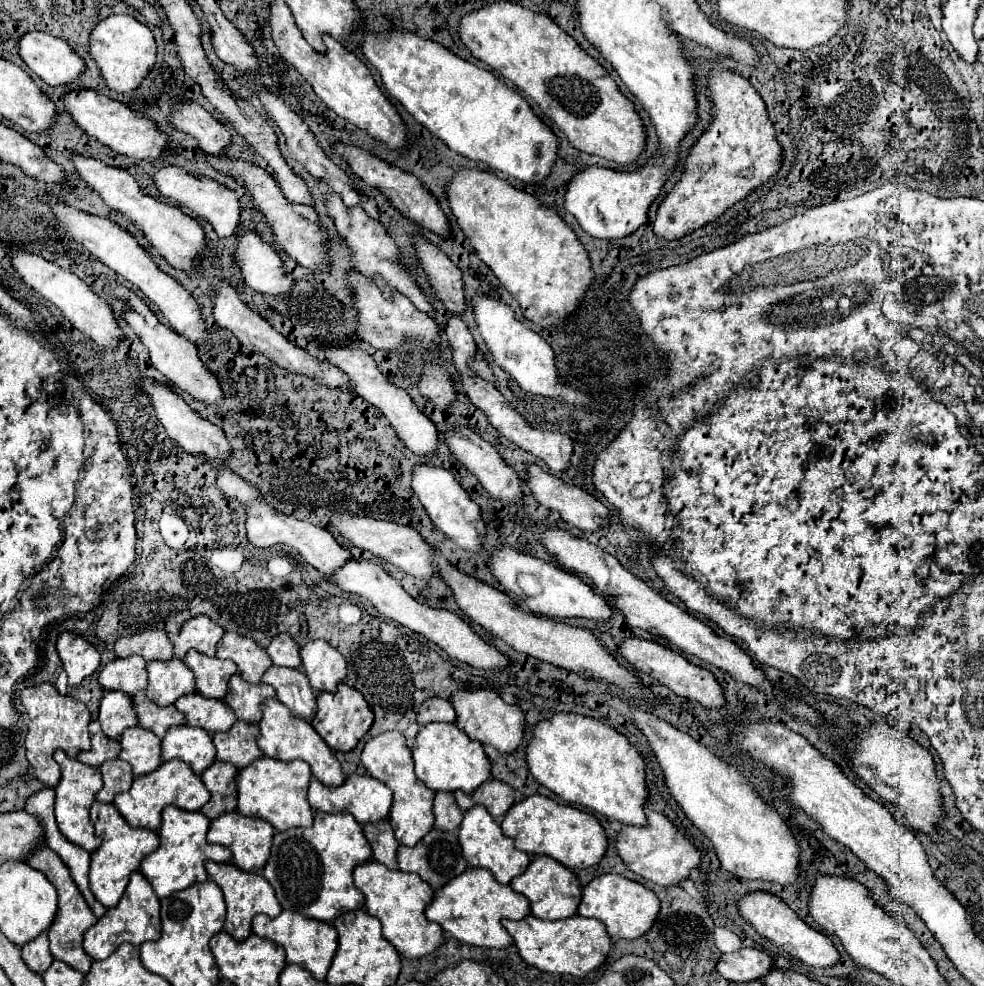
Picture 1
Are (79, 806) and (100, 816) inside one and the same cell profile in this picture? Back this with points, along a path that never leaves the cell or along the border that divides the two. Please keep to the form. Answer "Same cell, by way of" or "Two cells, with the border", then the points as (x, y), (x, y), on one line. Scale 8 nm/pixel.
Two cells, with the border (90, 853), (94, 852), (101, 845), (101, 839), (96, 835), (95, 827), (91, 822), (89, 814), (91, 806), (96, 801)

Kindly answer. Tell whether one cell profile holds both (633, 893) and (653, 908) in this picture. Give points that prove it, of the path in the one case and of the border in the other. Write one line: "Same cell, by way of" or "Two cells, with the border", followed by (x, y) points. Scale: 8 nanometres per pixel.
Same cell, by way of (639, 901)

